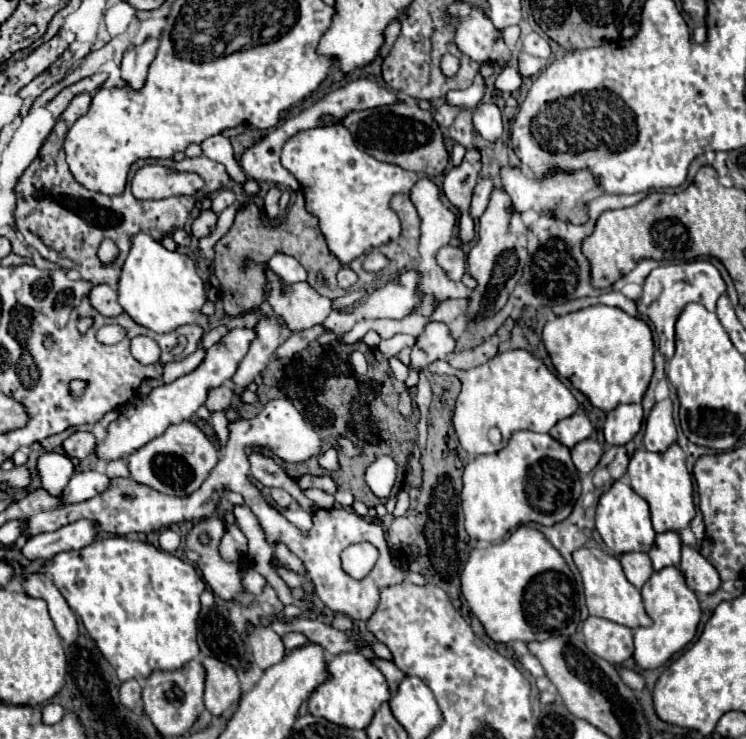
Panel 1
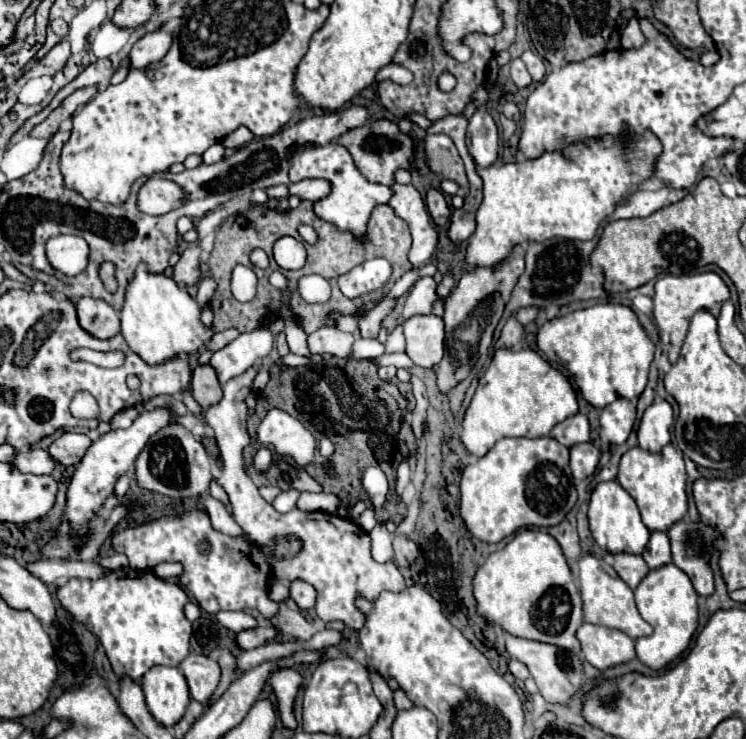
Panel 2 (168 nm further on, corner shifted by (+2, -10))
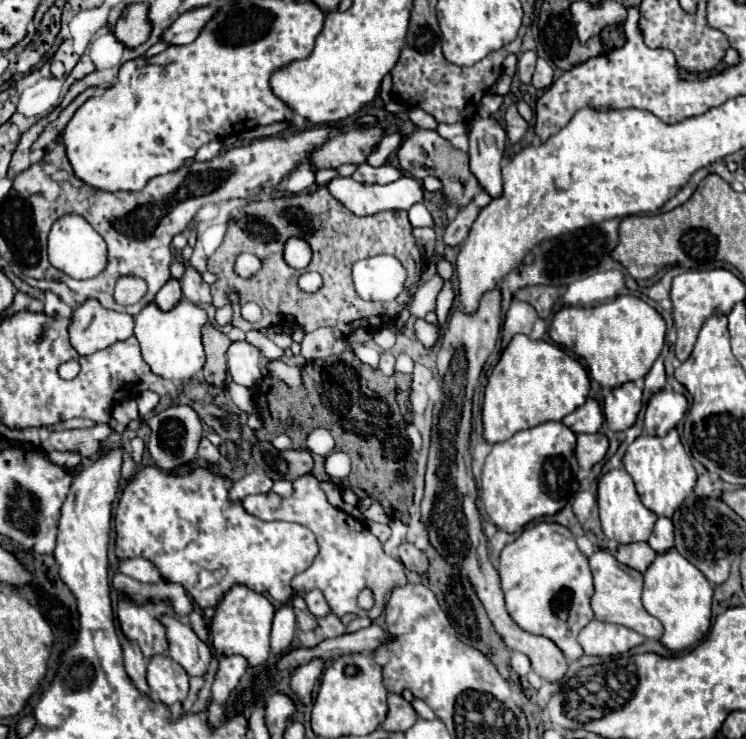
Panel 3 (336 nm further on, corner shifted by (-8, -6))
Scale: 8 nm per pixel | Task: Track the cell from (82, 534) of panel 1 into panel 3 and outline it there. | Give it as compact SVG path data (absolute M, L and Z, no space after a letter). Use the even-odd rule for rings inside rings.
M248 474L240 482L236 482L230 488L230 502L242 500L248 494L260 494L260 492L270 492L273 487L273 481L266 474Z

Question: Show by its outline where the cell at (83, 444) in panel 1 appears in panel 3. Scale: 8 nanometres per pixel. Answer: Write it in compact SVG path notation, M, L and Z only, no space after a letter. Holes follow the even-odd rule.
M96 424L92 428L50 432L46 446L60 452L76 452L82 458L92 458L100 452L102 442L110 436L112 430L118 430L118 428L110 428L108 424Z

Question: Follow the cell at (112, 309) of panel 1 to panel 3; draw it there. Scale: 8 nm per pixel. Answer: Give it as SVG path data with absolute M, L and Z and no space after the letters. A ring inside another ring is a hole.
M86 300L72 314L70 342L80 356L86 356L130 338L132 328L134 318L130 314L108 310L98 300Z

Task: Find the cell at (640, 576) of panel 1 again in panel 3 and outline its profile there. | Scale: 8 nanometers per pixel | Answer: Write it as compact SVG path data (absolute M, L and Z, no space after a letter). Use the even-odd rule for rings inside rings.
M634 542L634 544L620 546L616 552L616 560L644 574L652 564L652 560L656 560L656 552L652 552L652 548L646 542Z

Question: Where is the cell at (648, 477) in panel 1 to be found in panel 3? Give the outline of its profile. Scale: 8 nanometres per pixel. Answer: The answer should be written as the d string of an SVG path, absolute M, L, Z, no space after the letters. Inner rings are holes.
M670 430L664 438L638 436L624 454L624 468L632 476L644 506L652 510L656 516L664 518L672 518L676 508L680 508L684 500L692 494L696 484L693 458L686 453L676 430Z

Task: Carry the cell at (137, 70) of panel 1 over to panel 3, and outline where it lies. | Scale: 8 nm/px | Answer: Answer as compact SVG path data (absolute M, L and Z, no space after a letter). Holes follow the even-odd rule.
M206 6L206 8L196 8L190 12L180 14L180 18L168 26L162 34L162 42L170 44L170 46L182 46L182 44L190 44L198 32L202 30L202 26L212 18L216 10Z

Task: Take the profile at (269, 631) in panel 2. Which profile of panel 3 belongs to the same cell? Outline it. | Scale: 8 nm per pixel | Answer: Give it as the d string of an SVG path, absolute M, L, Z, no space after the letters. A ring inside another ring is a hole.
M234 586L216 606L216 616L212 618L210 624L214 648L224 656L232 654L244 656L252 668L264 666L270 660L272 616L274 616L274 606L266 596L252 592L246 586Z

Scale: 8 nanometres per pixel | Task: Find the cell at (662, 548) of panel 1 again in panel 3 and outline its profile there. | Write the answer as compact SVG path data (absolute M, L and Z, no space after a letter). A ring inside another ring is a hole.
M658 518L648 544L656 554L664 554L674 546L674 526L670 518Z

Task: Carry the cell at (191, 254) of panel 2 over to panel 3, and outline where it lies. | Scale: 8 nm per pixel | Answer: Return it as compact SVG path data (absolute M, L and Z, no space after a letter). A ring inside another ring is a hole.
M186 266L186 272L180 280L182 284L182 296L188 300L188 302L194 302L194 304L206 304L206 302L212 302L212 296L210 296L210 286L202 280L200 272L194 268L194 266Z

